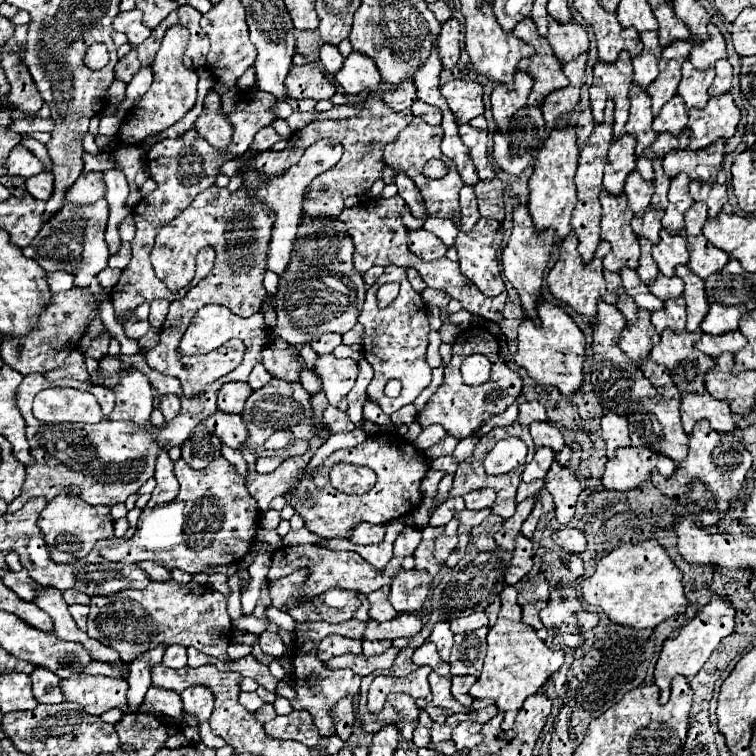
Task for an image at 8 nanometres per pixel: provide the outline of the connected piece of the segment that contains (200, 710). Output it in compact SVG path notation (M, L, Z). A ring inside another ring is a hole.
M197 685L197 687L185 689L181 693L181 701L183 701L185 713L191 713L201 723L207 723L207 719L211 717L211 711L213 711L213 693L207 687Z

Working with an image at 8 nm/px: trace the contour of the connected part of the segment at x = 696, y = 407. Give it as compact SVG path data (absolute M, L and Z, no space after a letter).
M683 393L681 421L685 433L691 433L695 423L701 419L707 419L719 433L729 433L735 429L735 421L731 419L731 409L727 403L711 397L709 393Z

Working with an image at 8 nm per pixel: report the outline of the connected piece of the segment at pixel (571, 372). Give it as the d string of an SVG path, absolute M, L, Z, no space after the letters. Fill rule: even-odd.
M539 299L537 305L541 325L525 319L517 329L519 349L515 353L515 363L527 369L529 377L539 385L553 385L563 395L571 395L581 387L583 381L583 359L585 359L585 337L575 321L557 305Z

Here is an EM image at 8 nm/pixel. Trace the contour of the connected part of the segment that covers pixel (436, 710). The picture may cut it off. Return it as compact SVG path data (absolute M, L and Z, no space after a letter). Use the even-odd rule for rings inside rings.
M417 701L417 707L419 709L425 709L427 713L429 713L429 717L433 719L433 721L437 721L437 723L445 723L445 719L451 715L451 711L447 711L447 709L441 709L441 707L435 707L435 705L431 705L431 703L427 703L427 701Z

